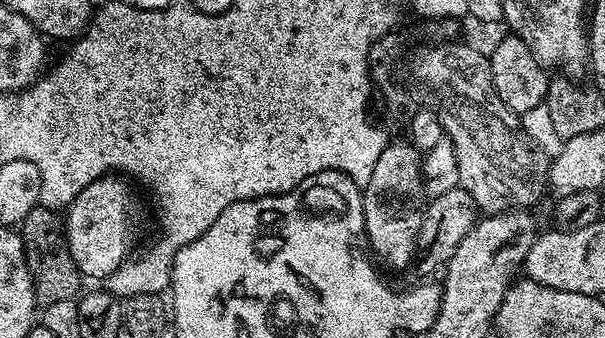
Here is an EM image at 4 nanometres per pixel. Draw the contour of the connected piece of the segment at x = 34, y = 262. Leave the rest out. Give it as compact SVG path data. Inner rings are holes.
M38 205L19 224L21 243L25 249L25 259L29 275L33 281L33 300L44 308L58 300L77 298L82 293L83 275L77 271L75 260L71 260L69 245L65 239L65 223L56 209Z

